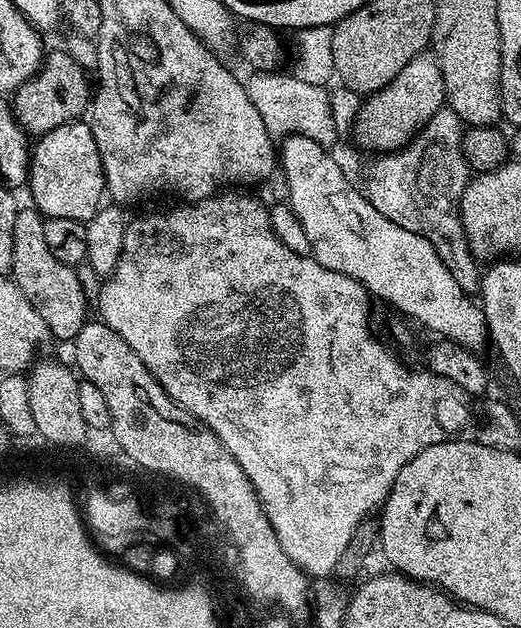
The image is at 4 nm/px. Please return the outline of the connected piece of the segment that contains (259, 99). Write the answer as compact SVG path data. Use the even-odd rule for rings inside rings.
M255 72L244 86L247 95L253 101L253 106L261 114L266 128L277 136L301 134L311 138L322 146L332 147L339 132L335 129L331 116L330 91L319 85L308 84L297 79L292 73Z

